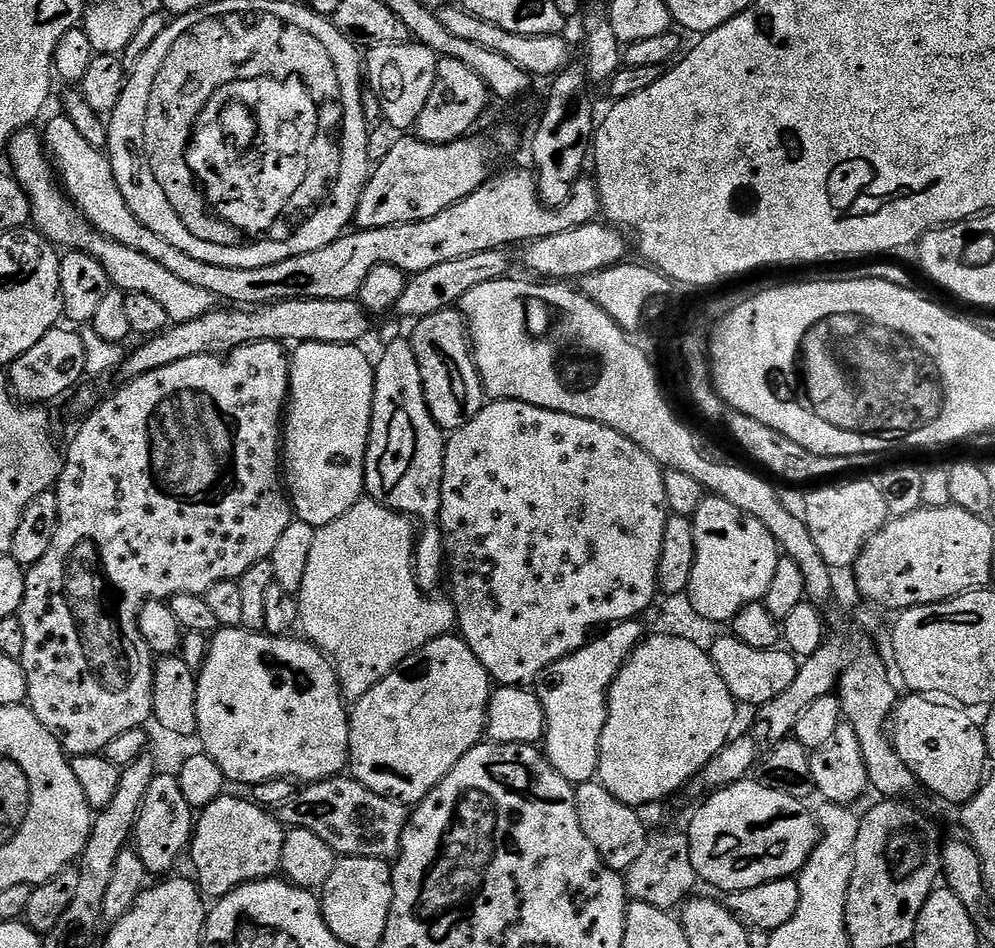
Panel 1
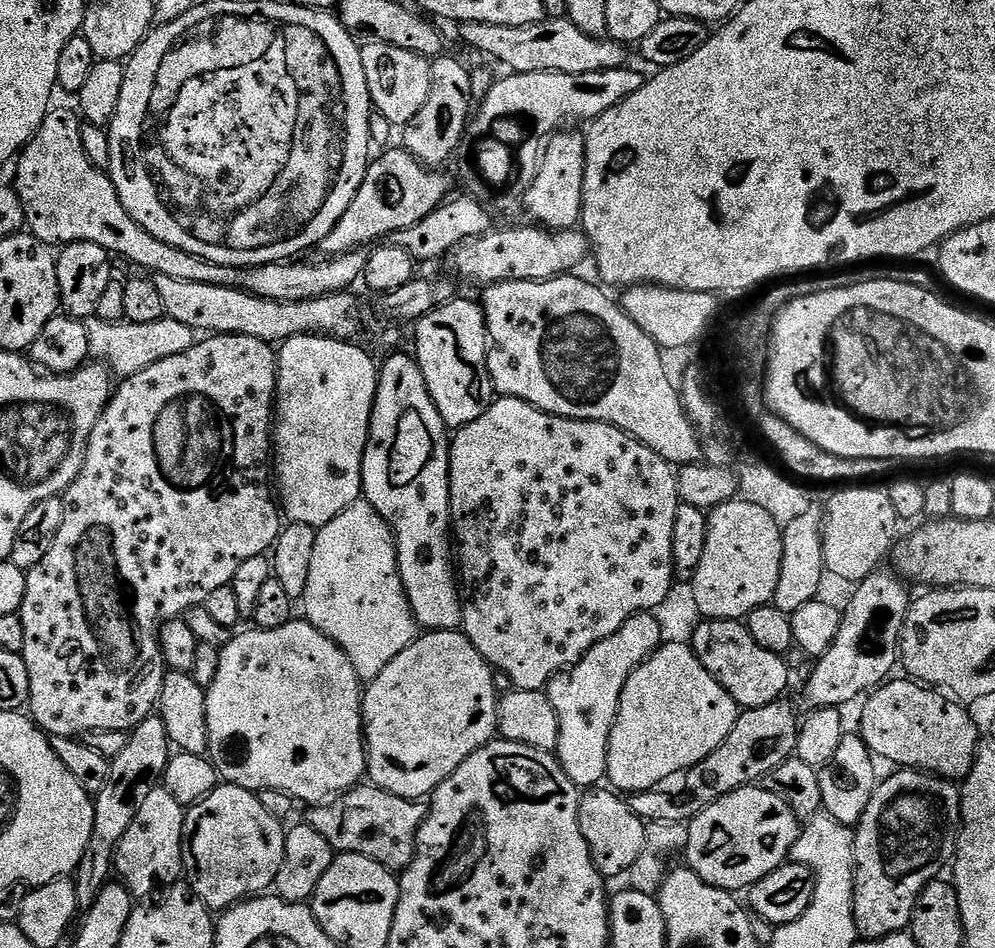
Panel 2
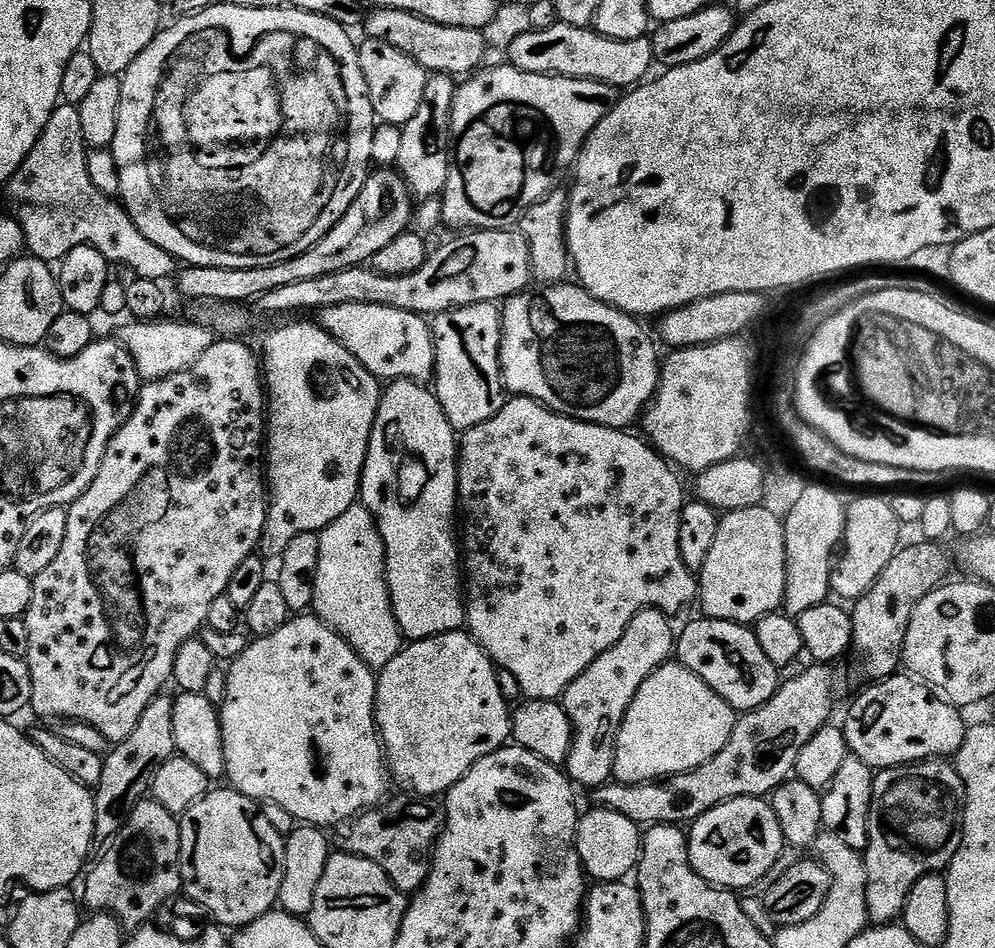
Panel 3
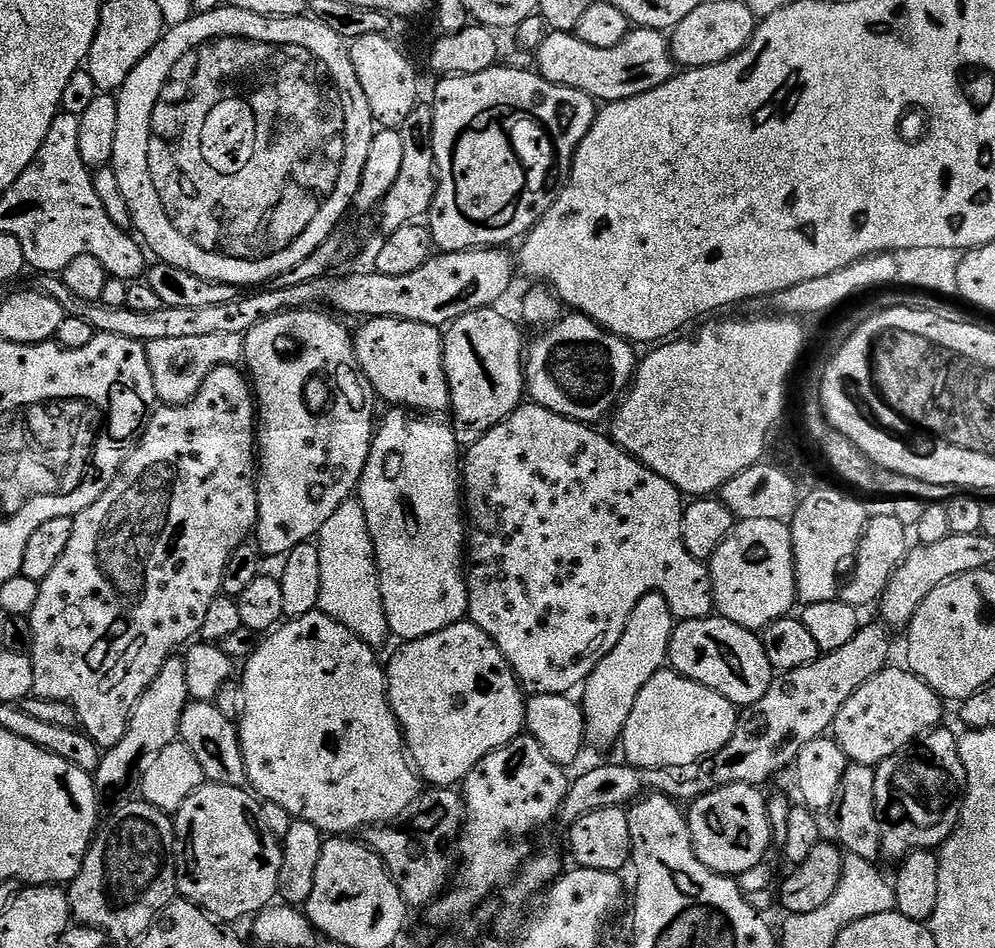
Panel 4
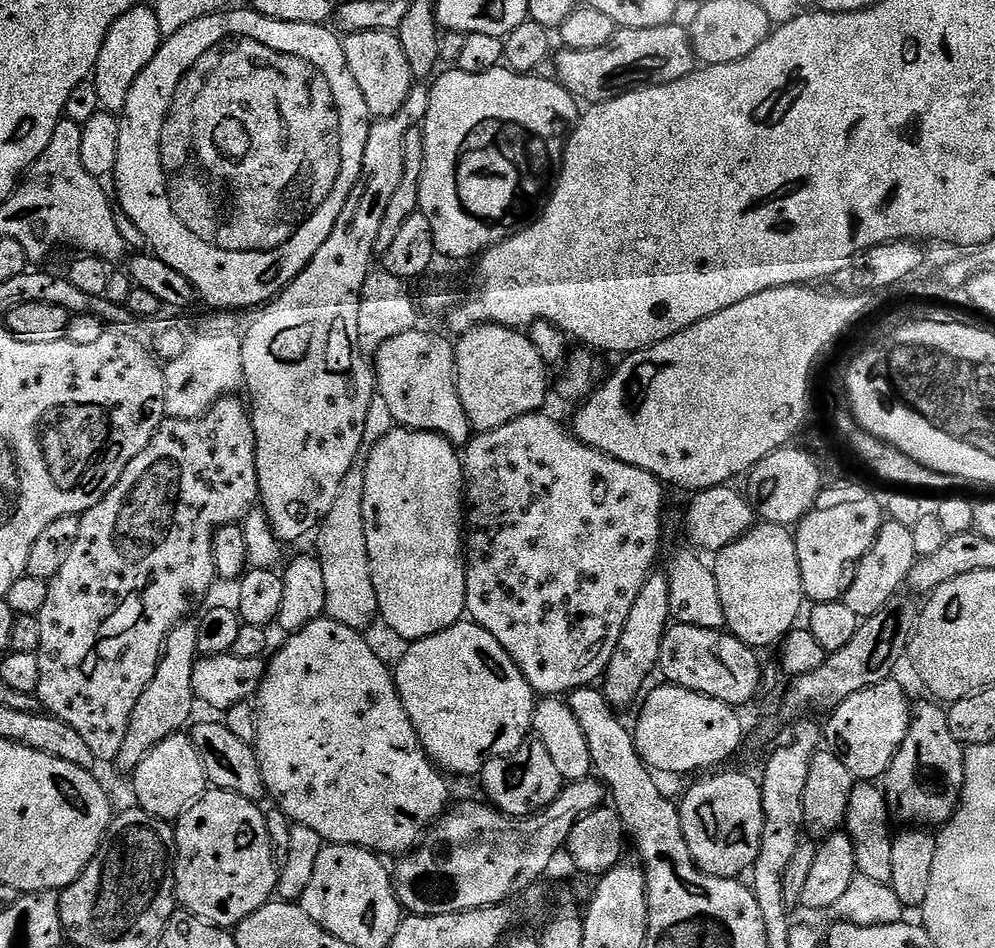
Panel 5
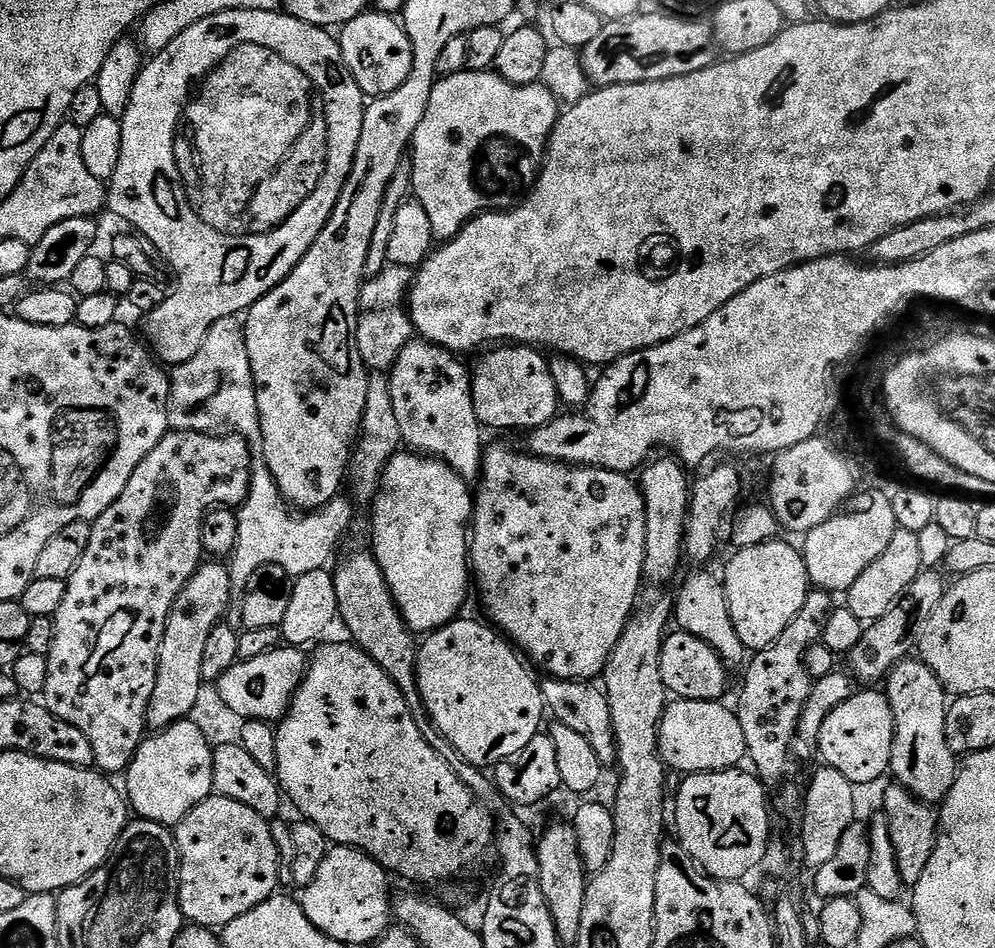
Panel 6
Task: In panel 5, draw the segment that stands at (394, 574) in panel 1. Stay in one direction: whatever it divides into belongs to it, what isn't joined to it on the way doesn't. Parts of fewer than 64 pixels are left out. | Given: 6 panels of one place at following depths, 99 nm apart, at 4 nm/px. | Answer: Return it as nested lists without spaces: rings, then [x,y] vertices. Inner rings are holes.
[[[363,467],[351,468],[346,478],[342,478],[342,486],[338,490],[338,498],[334,498],[334,506],[330,506],[330,514],[326,514],[318,529],[318,559],[322,566],[322,575],[326,577],[324,611],[327,619],[337,620],[342,622],[342,626],[357,630],[368,630],[372,623],[377,623],[380,615],[378,594],[374,594],[370,558],[366,550],[366,526],[362,518],[362,498],[365,490]]]

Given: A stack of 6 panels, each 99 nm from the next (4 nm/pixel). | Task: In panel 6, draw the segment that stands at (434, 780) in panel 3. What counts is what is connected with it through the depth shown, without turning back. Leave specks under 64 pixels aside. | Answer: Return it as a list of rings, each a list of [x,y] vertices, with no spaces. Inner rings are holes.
[[[457,618],[423,637],[416,653],[416,685],[428,716],[434,726],[450,738],[450,746],[454,746],[454,750],[474,766],[488,770],[518,754],[535,736],[541,735],[540,723],[544,716],[546,720],[544,695],[540,689],[541,681],[528,673],[529,665],[495,627],[464,619]]]

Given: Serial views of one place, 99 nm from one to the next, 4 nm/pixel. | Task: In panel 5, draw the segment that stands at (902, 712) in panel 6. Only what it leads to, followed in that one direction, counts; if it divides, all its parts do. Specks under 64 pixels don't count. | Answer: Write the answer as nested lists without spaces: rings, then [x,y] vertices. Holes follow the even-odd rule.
[[[928,703],[932,704],[915,705],[912,729],[906,734],[906,742],[902,742],[882,780],[888,811],[904,826],[947,824],[960,804],[964,789],[965,749],[956,741],[954,734],[950,734],[947,711],[939,703]]]

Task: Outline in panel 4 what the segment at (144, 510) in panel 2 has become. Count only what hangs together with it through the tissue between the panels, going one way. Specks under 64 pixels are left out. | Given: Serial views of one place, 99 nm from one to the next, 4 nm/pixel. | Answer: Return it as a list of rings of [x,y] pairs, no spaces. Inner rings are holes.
[[[219,364],[208,375],[196,397],[189,400],[187,404],[160,406],[149,415],[142,435],[131,445],[124,461],[120,463],[114,482],[110,482],[110,486],[102,494],[102,498],[98,498],[98,502],[86,506],[86,510],[82,510],[74,517],[72,522],[74,534],[70,534],[66,554],[58,558],[58,566],[54,566],[54,570],[50,570],[50,574],[46,574],[46,578],[40,581],[38,603],[34,606],[30,617],[34,630],[34,642],[30,653],[34,666],[32,690],[37,697],[40,695],[44,700],[53,700],[56,704],[69,704],[73,708],[71,711],[75,719],[81,724],[79,727],[96,743],[97,748],[107,750],[122,742],[134,706],[140,701],[150,682],[158,678],[169,656],[180,650],[176,648],[183,649],[185,645],[199,637],[202,622],[206,622],[206,610],[210,610],[210,602],[214,602],[216,597],[221,595],[226,566],[234,550],[238,550],[241,544],[253,535],[258,518],[257,471],[258,405],[254,399],[252,385],[249,377],[239,367]]]

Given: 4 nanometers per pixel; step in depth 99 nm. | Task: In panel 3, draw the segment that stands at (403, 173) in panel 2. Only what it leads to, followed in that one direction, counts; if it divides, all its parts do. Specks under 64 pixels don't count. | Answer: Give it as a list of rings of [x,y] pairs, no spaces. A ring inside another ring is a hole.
[[[376,170],[369,175],[358,198],[354,198],[354,206],[350,206],[350,210],[342,214],[340,221],[313,248],[304,249],[301,256],[257,268],[184,266],[179,269],[174,283],[182,295],[194,302],[214,300],[219,304],[244,306],[249,303],[247,300],[259,301],[260,297],[270,294],[270,290],[278,290],[278,286],[290,286],[294,282],[306,282],[306,278],[322,278],[326,274],[367,265],[374,254],[382,250],[382,246],[387,246],[389,242],[394,242],[394,238],[409,231],[412,204],[414,205],[414,197],[399,171]]]

